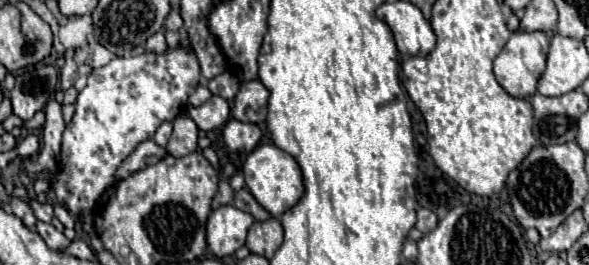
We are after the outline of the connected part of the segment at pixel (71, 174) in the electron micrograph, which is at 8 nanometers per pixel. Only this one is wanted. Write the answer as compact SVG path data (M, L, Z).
M178 45L176 49L166 49L162 55L146 51L136 57L114 57L108 65L92 69L88 75L86 87L78 93L76 111L72 121L66 125L64 139L62 139L62 155L60 155L60 169L68 173L66 183L56 183L54 191L58 201L68 207L74 215L82 211L92 211L98 197L104 193L106 187L114 183L114 171L128 157L138 143L148 141L154 137L156 129L164 121L174 121L174 117L184 109L188 95L198 87L200 81L200 65L190 47Z

